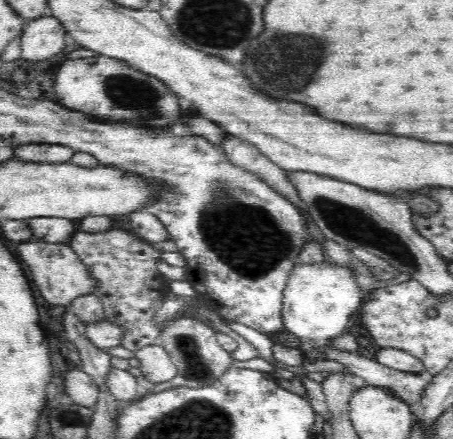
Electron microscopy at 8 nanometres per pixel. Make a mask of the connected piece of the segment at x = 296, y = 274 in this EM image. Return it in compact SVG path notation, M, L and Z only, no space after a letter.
M297 262L289 275L282 300L282 319L288 332L302 340L322 342L342 335L349 326L349 317L362 306L362 290L353 270L343 265Z

